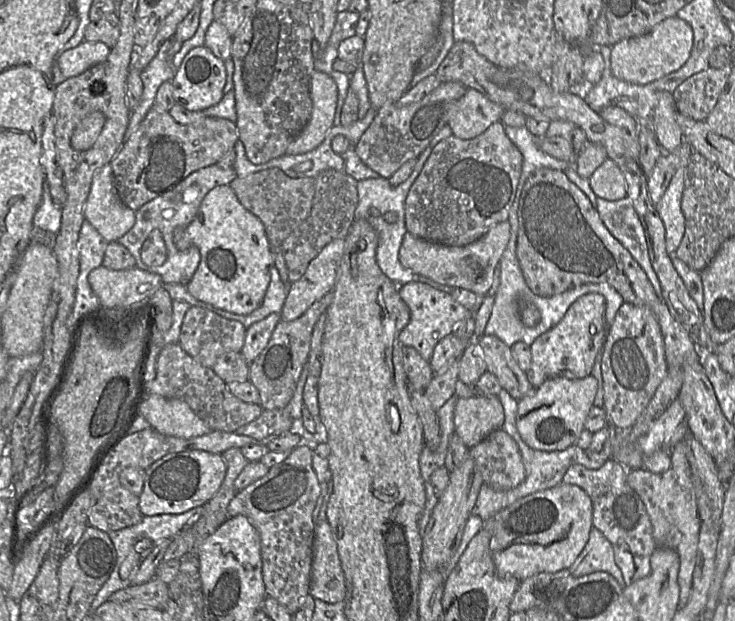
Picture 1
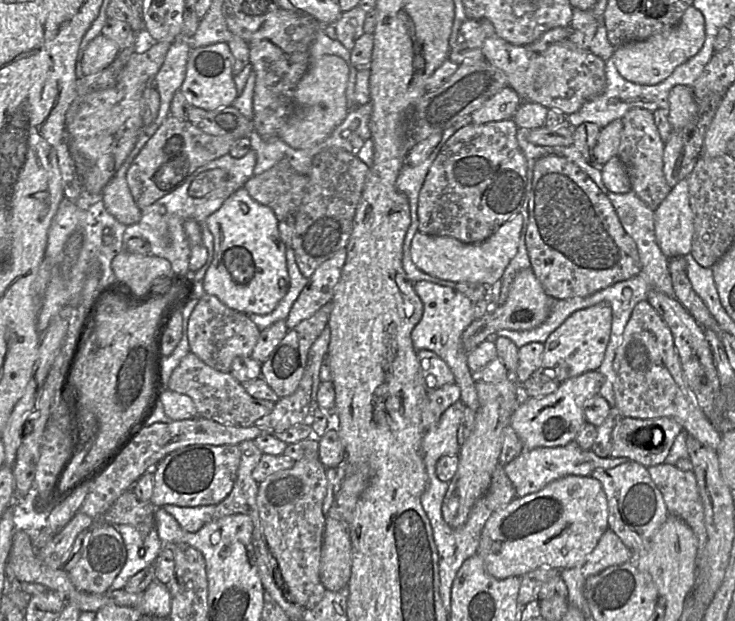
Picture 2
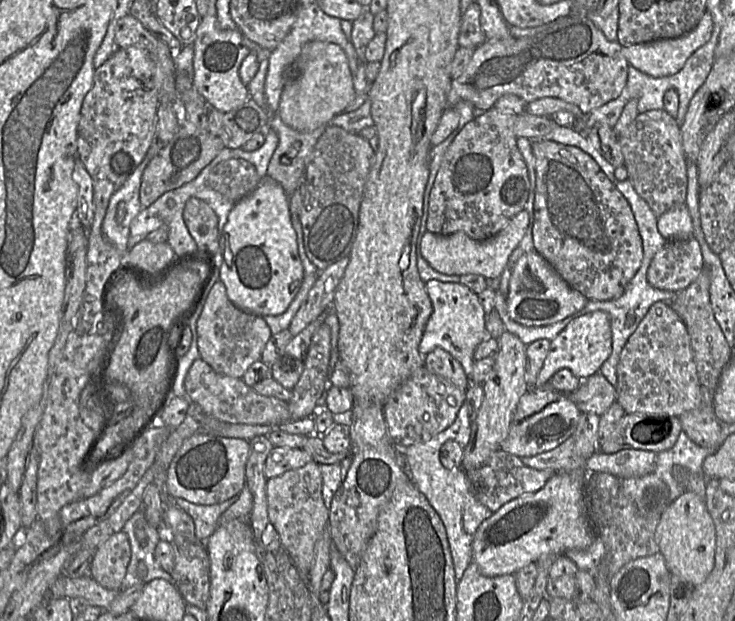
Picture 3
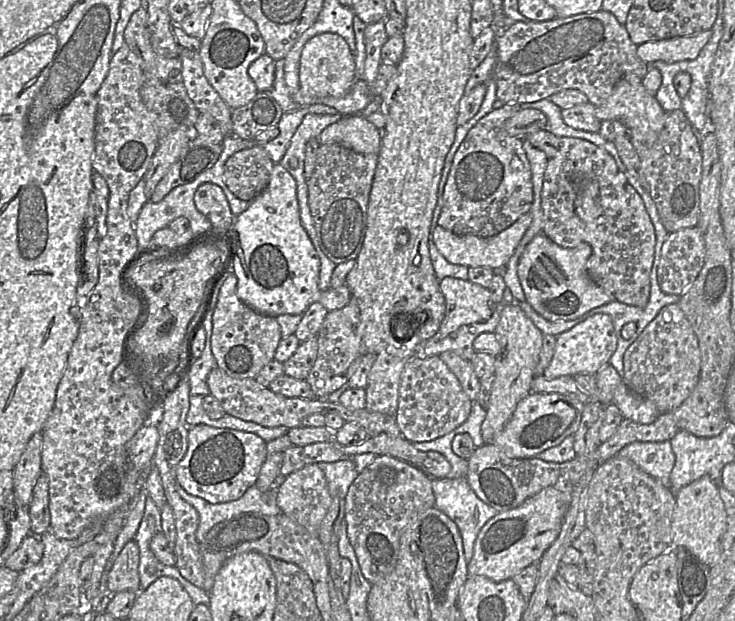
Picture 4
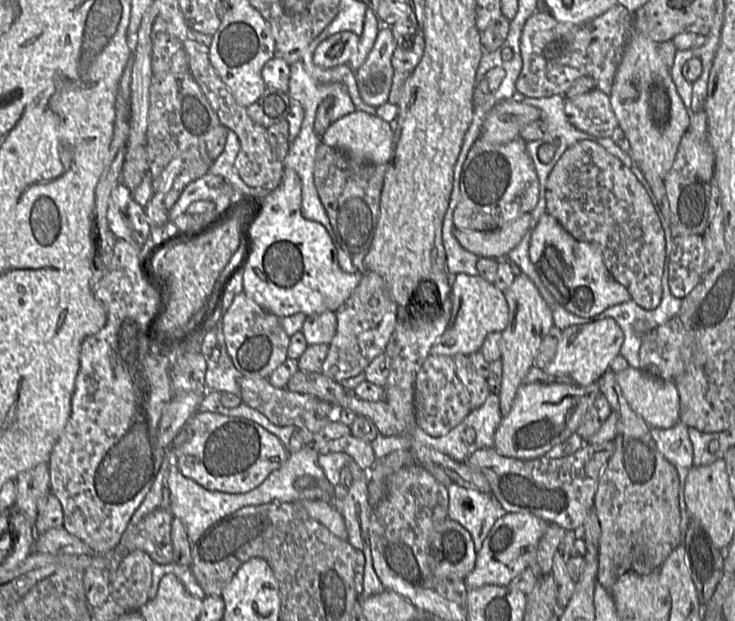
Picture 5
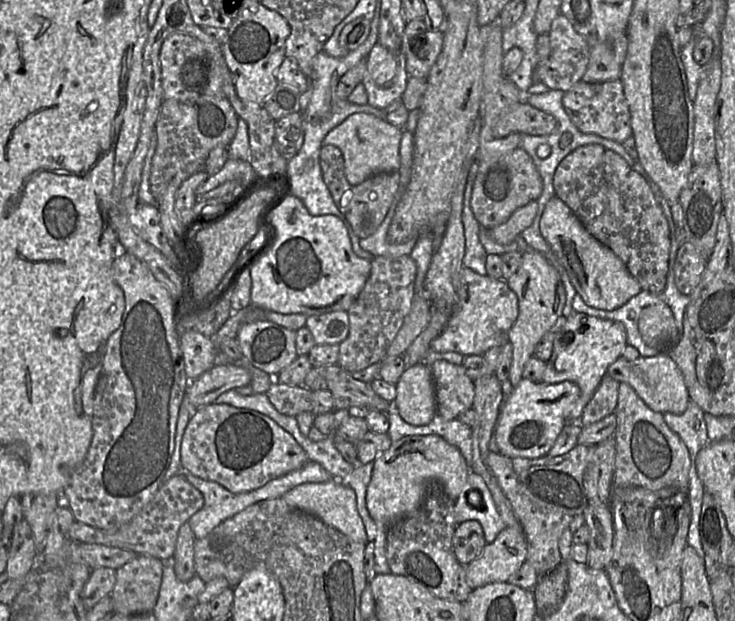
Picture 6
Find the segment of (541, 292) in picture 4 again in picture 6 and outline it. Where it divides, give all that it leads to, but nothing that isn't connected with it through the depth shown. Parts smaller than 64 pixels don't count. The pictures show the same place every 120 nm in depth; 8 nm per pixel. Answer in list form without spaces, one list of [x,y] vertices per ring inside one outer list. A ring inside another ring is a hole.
[[[553,196],[543,211],[539,229],[549,245],[548,254],[543,254],[558,270],[566,275],[586,305],[600,310],[620,308],[642,289],[629,273],[623,262],[611,249],[600,243],[583,226],[572,210],[557,196]]]

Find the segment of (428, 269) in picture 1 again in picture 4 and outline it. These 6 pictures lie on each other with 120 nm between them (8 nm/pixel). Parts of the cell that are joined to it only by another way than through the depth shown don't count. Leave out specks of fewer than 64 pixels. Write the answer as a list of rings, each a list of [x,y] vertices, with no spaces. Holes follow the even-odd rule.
[[[525,213],[511,226],[490,237],[474,235],[457,235],[443,227],[437,226],[431,233],[431,239],[439,253],[449,262],[456,265],[471,267],[488,267],[494,271],[501,271],[513,255],[522,237],[531,223],[531,214]]]

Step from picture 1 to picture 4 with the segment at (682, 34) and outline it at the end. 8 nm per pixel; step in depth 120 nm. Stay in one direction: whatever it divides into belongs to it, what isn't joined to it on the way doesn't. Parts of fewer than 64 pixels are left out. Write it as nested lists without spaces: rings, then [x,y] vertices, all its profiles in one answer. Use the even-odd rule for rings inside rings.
[[[712,30],[687,37],[651,41],[637,47],[639,59],[648,65],[694,60],[712,37]]]

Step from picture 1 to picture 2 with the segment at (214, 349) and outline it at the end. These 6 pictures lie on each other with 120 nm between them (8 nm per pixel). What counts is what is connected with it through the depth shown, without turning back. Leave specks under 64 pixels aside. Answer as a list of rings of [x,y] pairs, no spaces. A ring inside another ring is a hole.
[[[204,294],[197,299],[187,324],[190,352],[206,365],[221,372],[230,372],[233,360],[238,356],[250,357],[261,330],[249,315],[234,310],[214,295]]]

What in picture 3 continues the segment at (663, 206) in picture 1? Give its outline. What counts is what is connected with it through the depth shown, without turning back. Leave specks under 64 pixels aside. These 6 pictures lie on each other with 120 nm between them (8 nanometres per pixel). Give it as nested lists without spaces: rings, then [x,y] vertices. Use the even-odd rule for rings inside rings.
[[[686,204],[672,207],[657,218],[657,228],[668,242],[693,236],[693,222]]]

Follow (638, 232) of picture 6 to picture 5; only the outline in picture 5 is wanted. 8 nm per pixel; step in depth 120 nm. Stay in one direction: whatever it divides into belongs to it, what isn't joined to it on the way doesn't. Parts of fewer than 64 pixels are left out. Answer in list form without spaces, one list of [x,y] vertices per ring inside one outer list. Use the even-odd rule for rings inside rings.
[[[578,141],[565,150],[549,173],[545,198],[546,212],[570,235],[578,241],[596,244],[607,270],[627,289],[634,302],[645,310],[655,309],[659,305],[665,262],[664,231],[649,195],[629,168],[598,143]]]

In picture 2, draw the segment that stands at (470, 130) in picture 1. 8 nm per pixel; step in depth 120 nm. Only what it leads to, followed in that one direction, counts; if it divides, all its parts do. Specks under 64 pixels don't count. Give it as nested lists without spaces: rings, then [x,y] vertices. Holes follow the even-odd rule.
[[[511,87],[503,88],[471,114],[472,123],[484,124],[513,119],[522,103],[521,97],[514,89]]]

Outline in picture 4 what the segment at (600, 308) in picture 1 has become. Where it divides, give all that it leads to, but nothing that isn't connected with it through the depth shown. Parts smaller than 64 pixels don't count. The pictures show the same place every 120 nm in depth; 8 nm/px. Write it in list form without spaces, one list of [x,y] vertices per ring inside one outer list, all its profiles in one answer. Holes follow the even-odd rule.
[[[595,314],[558,335],[553,358],[543,376],[552,380],[561,376],[578,374],[596,375],[609,361],[617,348],[617,336],[612,320],[607,314]]]

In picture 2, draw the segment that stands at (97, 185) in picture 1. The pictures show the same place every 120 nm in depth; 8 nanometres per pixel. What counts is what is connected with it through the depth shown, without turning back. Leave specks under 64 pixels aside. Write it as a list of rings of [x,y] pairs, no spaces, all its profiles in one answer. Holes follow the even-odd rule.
[[[113,177],[100,194],[106,210],[120,223],[129,226],[141,218],[141,210],[137,206],[125,178]]]

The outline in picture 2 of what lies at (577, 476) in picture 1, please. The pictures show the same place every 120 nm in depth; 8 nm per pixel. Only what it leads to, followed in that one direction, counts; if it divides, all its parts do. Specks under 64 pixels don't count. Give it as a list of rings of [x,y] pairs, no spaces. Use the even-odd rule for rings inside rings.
[[[628,461],[612,469],[595,470],[590,476],[601,483],[605,492],[608,502],[608,529],[620,538],[633,555],[645,551],[649,541],[669,515],[662,493],[651,479],[648,468]]]

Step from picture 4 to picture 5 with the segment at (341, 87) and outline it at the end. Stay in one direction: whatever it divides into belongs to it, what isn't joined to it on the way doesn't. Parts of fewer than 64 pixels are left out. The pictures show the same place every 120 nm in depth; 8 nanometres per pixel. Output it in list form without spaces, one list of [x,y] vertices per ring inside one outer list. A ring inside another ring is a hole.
[[[341,31],[323,40],[313,53],[313,63],[321,68],[330,69],[349,64],[351,57],[357,53],[360,36],[351,31]]]

